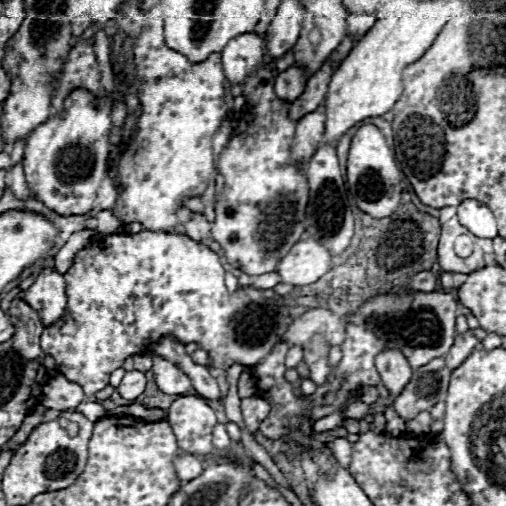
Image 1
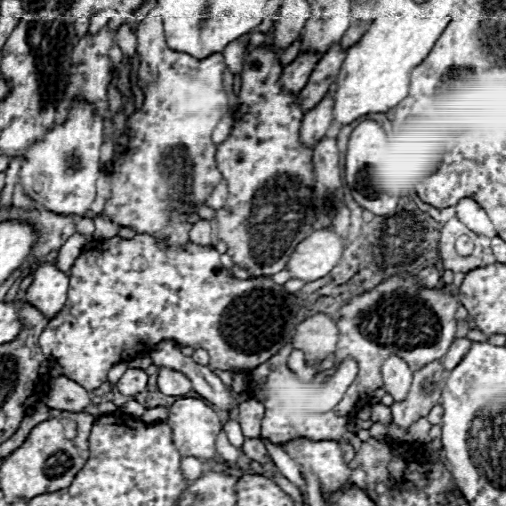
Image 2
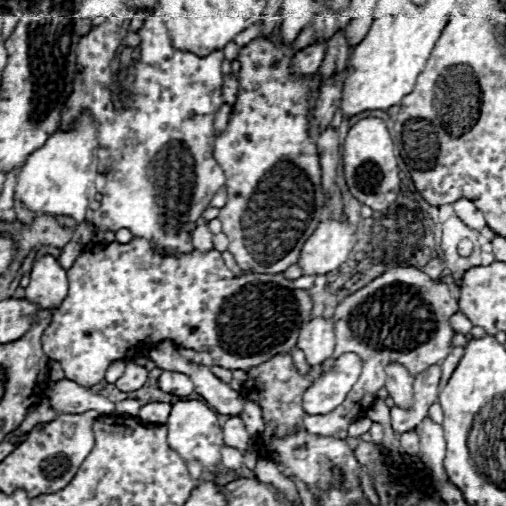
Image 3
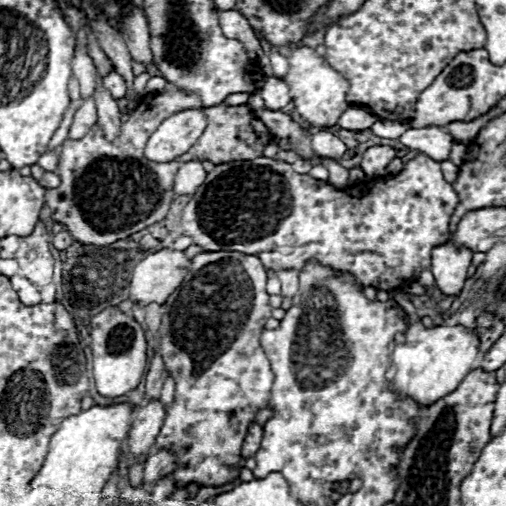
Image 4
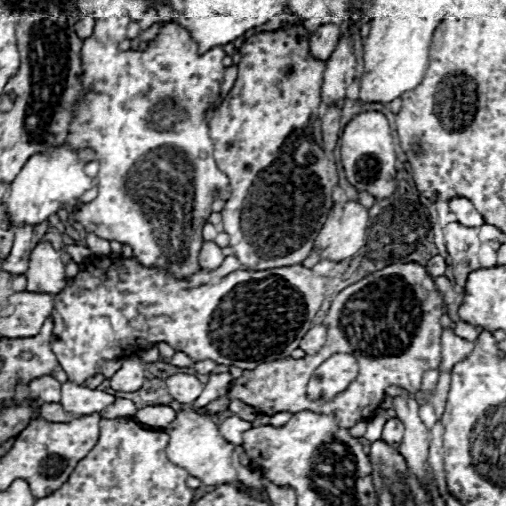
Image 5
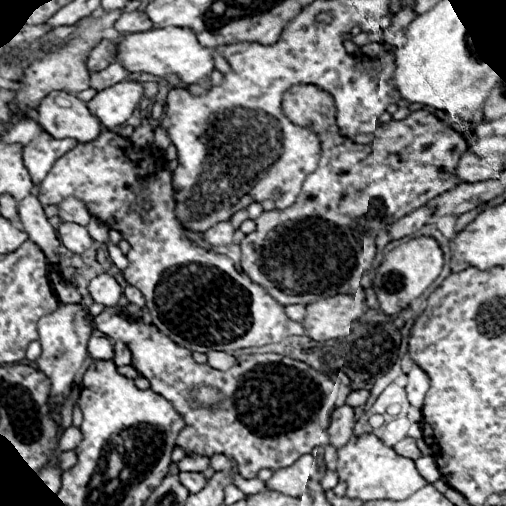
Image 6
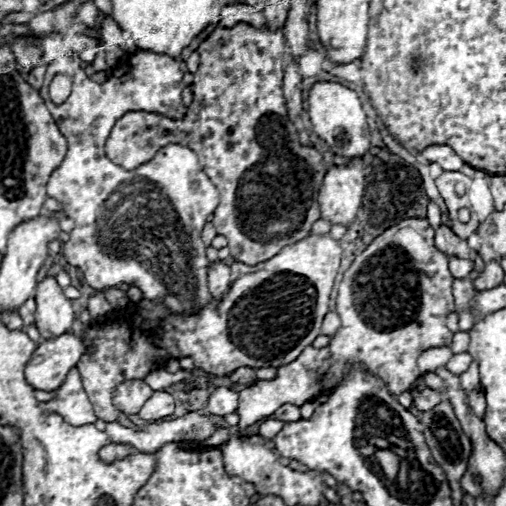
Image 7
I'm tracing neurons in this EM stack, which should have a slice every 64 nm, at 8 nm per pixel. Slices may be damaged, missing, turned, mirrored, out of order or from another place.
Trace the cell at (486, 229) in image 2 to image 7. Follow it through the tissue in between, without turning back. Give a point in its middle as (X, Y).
(444, 155)

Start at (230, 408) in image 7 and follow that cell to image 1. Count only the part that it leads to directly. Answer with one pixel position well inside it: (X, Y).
(170, 380)

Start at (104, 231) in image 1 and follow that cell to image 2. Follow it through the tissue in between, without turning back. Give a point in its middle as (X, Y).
(106, 230)

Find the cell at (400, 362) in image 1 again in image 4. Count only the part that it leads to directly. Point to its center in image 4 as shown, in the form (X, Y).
(108, 117)

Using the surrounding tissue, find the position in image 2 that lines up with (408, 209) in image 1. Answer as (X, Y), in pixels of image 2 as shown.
(408, 209)

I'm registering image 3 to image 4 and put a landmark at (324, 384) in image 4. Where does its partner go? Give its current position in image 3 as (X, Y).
(161, 147)

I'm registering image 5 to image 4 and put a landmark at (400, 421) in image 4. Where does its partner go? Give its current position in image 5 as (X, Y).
(81, 118)

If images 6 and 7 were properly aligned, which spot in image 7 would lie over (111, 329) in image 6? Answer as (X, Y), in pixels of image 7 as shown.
(259, 410)

